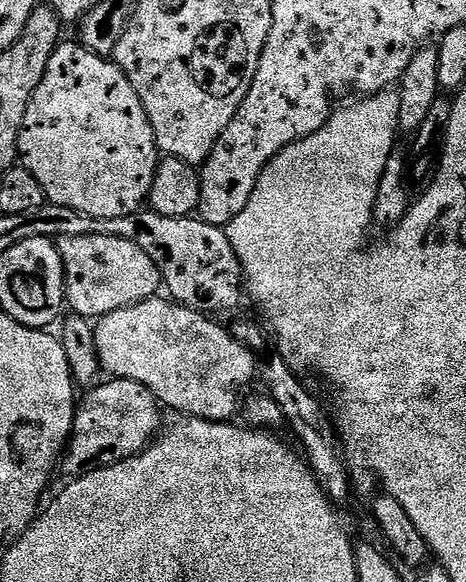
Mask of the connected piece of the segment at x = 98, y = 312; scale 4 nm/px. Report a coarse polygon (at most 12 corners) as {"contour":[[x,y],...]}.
{"contour":[[58,240],[65,303],[100,318],[152,300],[161,275],[135,242]]}

